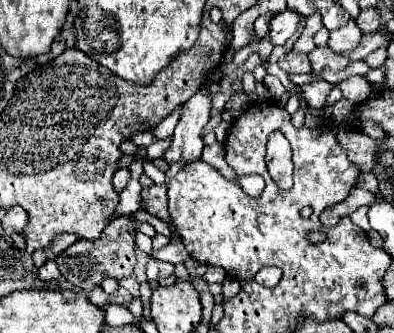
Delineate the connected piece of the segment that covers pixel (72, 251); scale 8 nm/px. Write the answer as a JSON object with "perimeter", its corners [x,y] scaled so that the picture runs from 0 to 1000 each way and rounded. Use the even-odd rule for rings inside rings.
{"perimeter":[[[332,649],[287,655],[277,667],[277,679],[266,679],[266,691],[256,697],[256,715],[195,721],[185,739],[175,739],[140,775],[145,793],[135,781],[114,787],[99,805],[99,835],[114,847],[140,847],[140,841],[150,841],[150,829],[160,829],[170,847],[180,847],[185,859],[221,877],[272,829],[292,835],[292,841],[327,829],[343,799],[343,685],[348,685],[348,667]]]}

